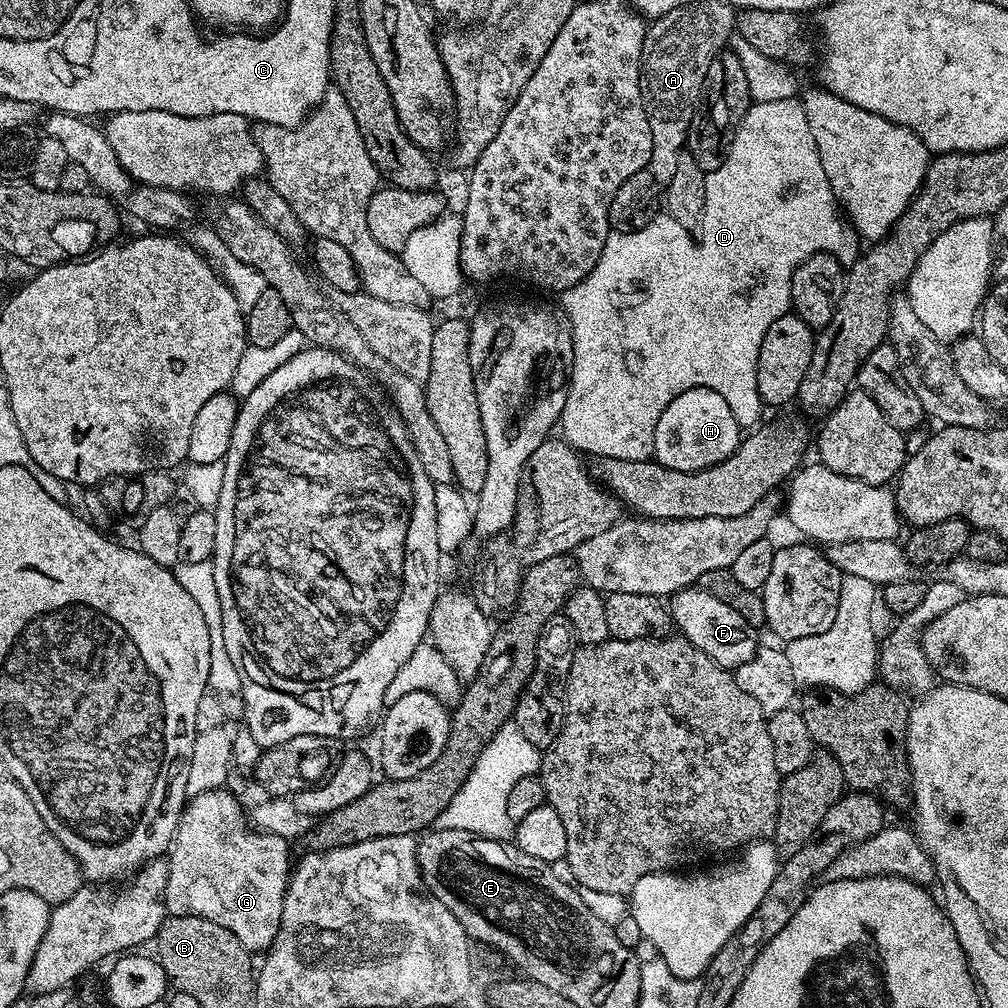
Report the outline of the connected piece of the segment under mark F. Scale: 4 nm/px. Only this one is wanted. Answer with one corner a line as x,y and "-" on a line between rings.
699,586
683,588
671,597
670,611
673,625
691,644
698,646
698,650
702,650
706,658
714,658
718,666
734,670
754,658
758,650
757,629
751,628
746,618
738,614
738,610
726,606
726,602
718,602
718,598
714,598
714,594
710,594
706,589

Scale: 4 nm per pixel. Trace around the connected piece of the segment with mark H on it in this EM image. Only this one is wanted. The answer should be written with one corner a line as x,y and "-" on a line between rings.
691,388
678,394
678,398
674,398
674,402
670,402
670,406
666,406
666,410
662,410
662,418
658,418
658,426
654,430
652,454
656,463
666,466
670,470
697,472
730,458
730,454
734,454
734,450
740,445
741,439
740,423
734,418
734,410
730,410
726,398
722,398
722,394
709,388

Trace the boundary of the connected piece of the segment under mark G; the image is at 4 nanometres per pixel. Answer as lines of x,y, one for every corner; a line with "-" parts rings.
227,787
206,790
185,803
172,846
166,853
168,877
164,907
168,916
201,916
210,922
218,922
218,926
226,926
226,930
230,930
230,934
242,942
249,954
264,954
276,941
282,922
284,895
290,879
290,844
281,836
253,830
235,794
228,791

